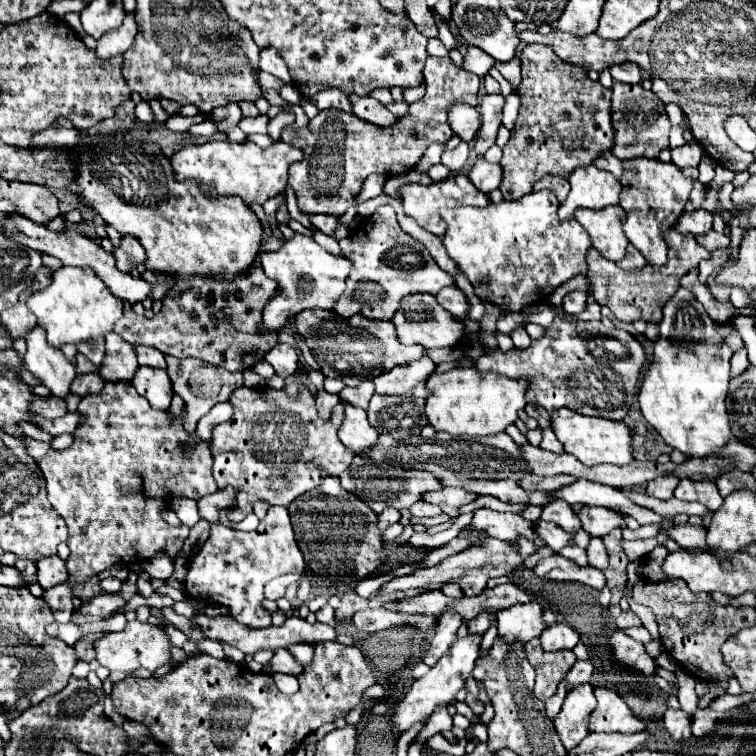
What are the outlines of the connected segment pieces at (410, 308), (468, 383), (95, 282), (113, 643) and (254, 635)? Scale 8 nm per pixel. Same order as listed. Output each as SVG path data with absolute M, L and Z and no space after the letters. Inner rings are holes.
M417 293L409 295L401 301L401 307L391 319L397 327L397 337L401 343L413 345L419 343L425 349L441 349L441 347L457 347L459 341L465 341L465 325L463 321L455 321L449 311L445 311L437 299L429 293Z
M459 367L447 373L431 375L431 379L427 381L427 391L429 391L429 397L425 403L425 415L427 415L429 425L435 431L447 431L451 435L471 435L471 437L495 435L499 431L505 431L505 427L513 425L517 421L519 409L527 405L525 401L527 381L525 379L509 379L499 373L479 373L475 367Z
M61 267L53 271L51 285L27 299L29 311L37 317L37 325L45 329L51 347L65 343L79 345L93 337L103 337L113 331L117 319L123 317L123 301L115 297L109 287L91 271L81 267Z
M131 621L127 627L119 633L107 633L99 641L95 641L95 659L105 665L111 671L135 671L135 669L147 669L155 673L163 665L171 661L171 639L165 631L165 625L151 625L141 621Z
M197 615L193 619L201 629L203 633L209 637L209 639L217 639L217 641L225 641L233 647L239 647L243 653L257 653L257 651L263 651L263 649L269 649L269 651L277 651L279 647L283 649L289 649L291 645L295 643L321 643L321 641L335 641L337 633L331 625L325 625L325 623L309 623L307 619L301 619L297 615L293 617L287 617L287 621L281 625L281 627L275 627L275 625L269 625L269 627L263 627L263 629L255 629L255 627L247 627L247 625L241 625L237 623L235 619L231 617L217 617L217 619L209 619L205 615Z

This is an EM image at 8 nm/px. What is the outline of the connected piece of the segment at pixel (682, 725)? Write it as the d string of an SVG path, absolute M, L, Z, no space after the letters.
M667 709L661 723L663 723L663 729L667 731L667 735L675 743L683 743L691 737L691 715L685 711Z

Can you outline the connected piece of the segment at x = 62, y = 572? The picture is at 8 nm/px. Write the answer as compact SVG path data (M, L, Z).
M57 555L43 557L37 561L37 583L43 589L51 589L67 579L67 567L65 561L61 561Z

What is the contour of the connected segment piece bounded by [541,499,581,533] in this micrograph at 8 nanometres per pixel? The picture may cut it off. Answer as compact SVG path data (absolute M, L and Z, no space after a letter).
M561 499L553 501L551 505L547 505L547 507L543 509L543 513L541 513L541 519L559 525L559 527L561 527L563 531L567 531L567 533L575 533L575 531L581 529L581 521L579 521L577 515L571 511L571 507L569 507L565 501L561 501Z

